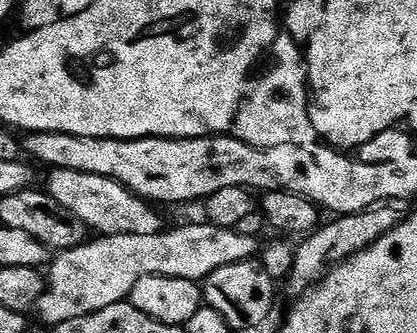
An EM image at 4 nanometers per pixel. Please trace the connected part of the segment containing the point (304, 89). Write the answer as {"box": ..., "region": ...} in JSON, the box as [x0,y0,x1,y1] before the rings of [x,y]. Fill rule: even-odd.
{"box":[231,35,315,145],"region":[[[287,35],[278,36],[276,43],[271,50],[274,56],[275,66],[273,66],[257,83],[250,86],[244,100],[241,101],[240,109],[236,113],[231,130],[232,136],[249,145],[294,145],[305,143],[315,135],[313,124],[310,121],[309,103],[311,100],[308,92],[308,76],[304,66],[304,52],[302,48]]]}

